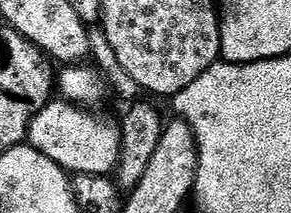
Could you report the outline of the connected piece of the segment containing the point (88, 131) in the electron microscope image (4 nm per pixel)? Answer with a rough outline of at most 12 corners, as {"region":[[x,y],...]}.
{"region":[[71,101],[47,103],[27,142],[64,171],[111,176],[122,127]]}

